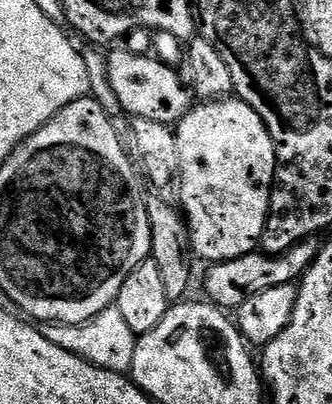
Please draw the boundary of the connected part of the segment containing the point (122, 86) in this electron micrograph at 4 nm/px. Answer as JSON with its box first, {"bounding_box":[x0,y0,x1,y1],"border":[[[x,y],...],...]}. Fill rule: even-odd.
{"bounding_box":[107,49,194,126],"border":[[[115,49],[111,50],[113,53],[107,54],[110,87],[114,87],[118,101],[122,103],[129,117],[155,119],[157,123],[175,126],[176,122],[188,114],[194,101],[186,88],[183,76],[180,78],[166,62],[159,61],[156,57],[147,57],[144,53],[131,53],[128,49]]]}

